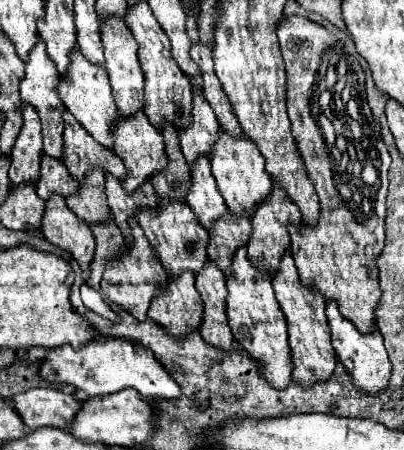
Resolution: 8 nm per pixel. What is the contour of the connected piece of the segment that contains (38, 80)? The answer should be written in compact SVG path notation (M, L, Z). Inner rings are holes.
M37 37L35 47L29 51L27 63L25 63L25 77L21 81L21 99L29 105L33 105L39 113L39 119L43 123L43 151L55 159L63 157L63 101L59 99L57 91L55 91L55 83L59 81L57 75L57 67L53 63L53 59L47 55L45 43L43 39Z

